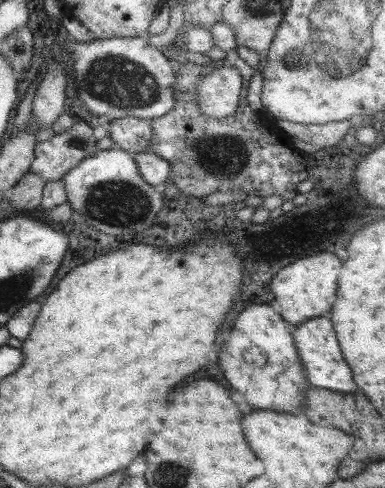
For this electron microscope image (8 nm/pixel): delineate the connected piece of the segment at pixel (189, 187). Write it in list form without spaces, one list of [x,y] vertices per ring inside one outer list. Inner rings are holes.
[[[234,49],[226,52],[224,60],[213,61],[209,64],[196,65],[196,63],[173,63],[176,88],[174,88],[174,106],[162,116],[152,118],[152,137],[146,151],[167,160],[170,165],[172,183],[182,195],[202,198],[217,191],[246,191],[246,195],[286,195],[286,187],[290,187],[290,147],[282,147],[282,133],[272,131],[266,121],[260,123],[255,111],[248,107],[246,101],[246,89],[248,81],[252,77],[253,70],[242,63]],[[220,67],[232,67],[238,70],[241,76],[242,91],[240,101],[232,115],[225,118],[212,118],[200,111],[195,101],[196,82],[206,76],[208,72]]]

